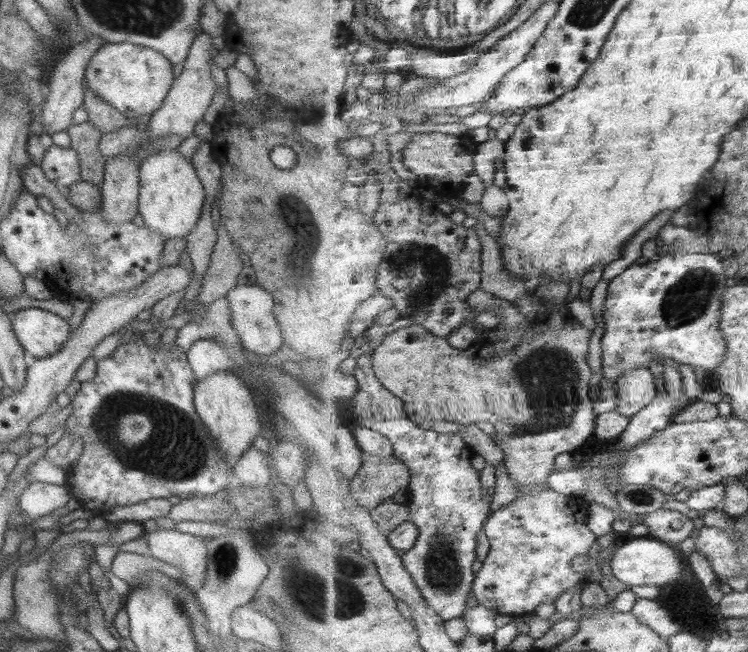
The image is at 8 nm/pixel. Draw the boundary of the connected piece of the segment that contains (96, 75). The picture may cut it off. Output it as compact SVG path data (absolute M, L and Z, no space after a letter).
M126 42L103 43L84 70L85 86L127 120L158 110L173 80L171 63L161 53Z

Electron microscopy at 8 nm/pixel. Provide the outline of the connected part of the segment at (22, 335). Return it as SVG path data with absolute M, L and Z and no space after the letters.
M39 308L15 311L10 323L22 349L35 359L61 350L71 331L61 317Z

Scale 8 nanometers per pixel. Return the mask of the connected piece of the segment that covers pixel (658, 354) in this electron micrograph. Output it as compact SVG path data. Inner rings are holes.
M701 252L684 253L684 254L667 254L661 256L656 261L648 261L644 265L631 263L624 271L613 277L609 285L609 296L606 300L606 311L604 312L604 319L606 322L603 338L602 338L602 358L603 358L603 376L607 380L617 384L618 380L630 370L645 369L651 366L651 363L659 363L662 358L670 358L676 363L689 365L692 369L700 367L705 372L712 373L717 370L717 367L727 359L728 345L725 333L722 331L722 300L727 289L732 284L732 280L725 276L724 259L716 254L703 254Z

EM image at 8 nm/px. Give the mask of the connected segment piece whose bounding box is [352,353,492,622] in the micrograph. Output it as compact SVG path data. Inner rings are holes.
M372 354L357 359L357 368L352 372L358 382L357 394L352 398L357 413L355 420L357 426L370 428L387 437L396 458L400 458L412 472L412 481L409 486L412 492L408 504L410 508L410 521L420 527L420 537L416 545L406 551L402 556L405 569L413 576L413 582L419 587L423 599L427 605L447 622L454 618L463 617L468 609L467 600L471 596L476 574L473 574L473 562L478 560L477 534L484 528L483 522L487 522L489 516L489 504L492 497L483 497L483 488L479 473L471 466L471 458L475 455L460 433L437 433L433 430L421 428L421 425L413 422L406 414L404 402L390 390L385 388L383 382L376 375L372 364Z

